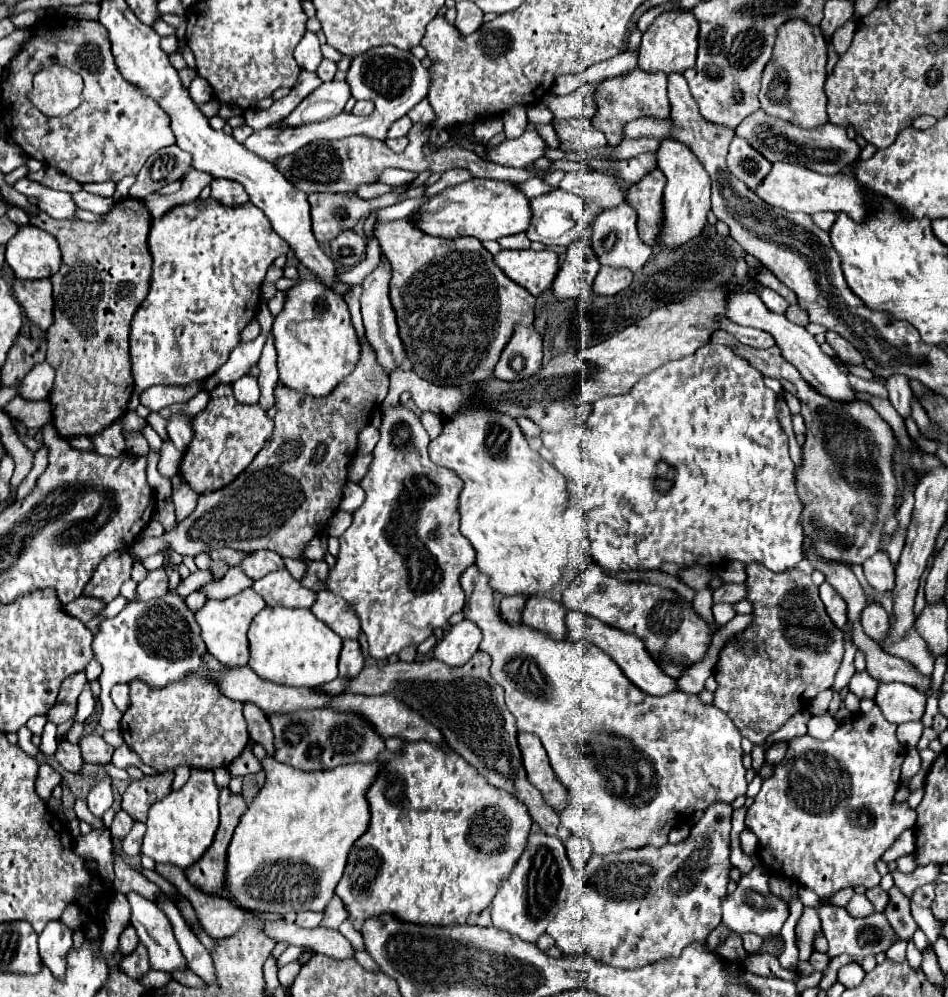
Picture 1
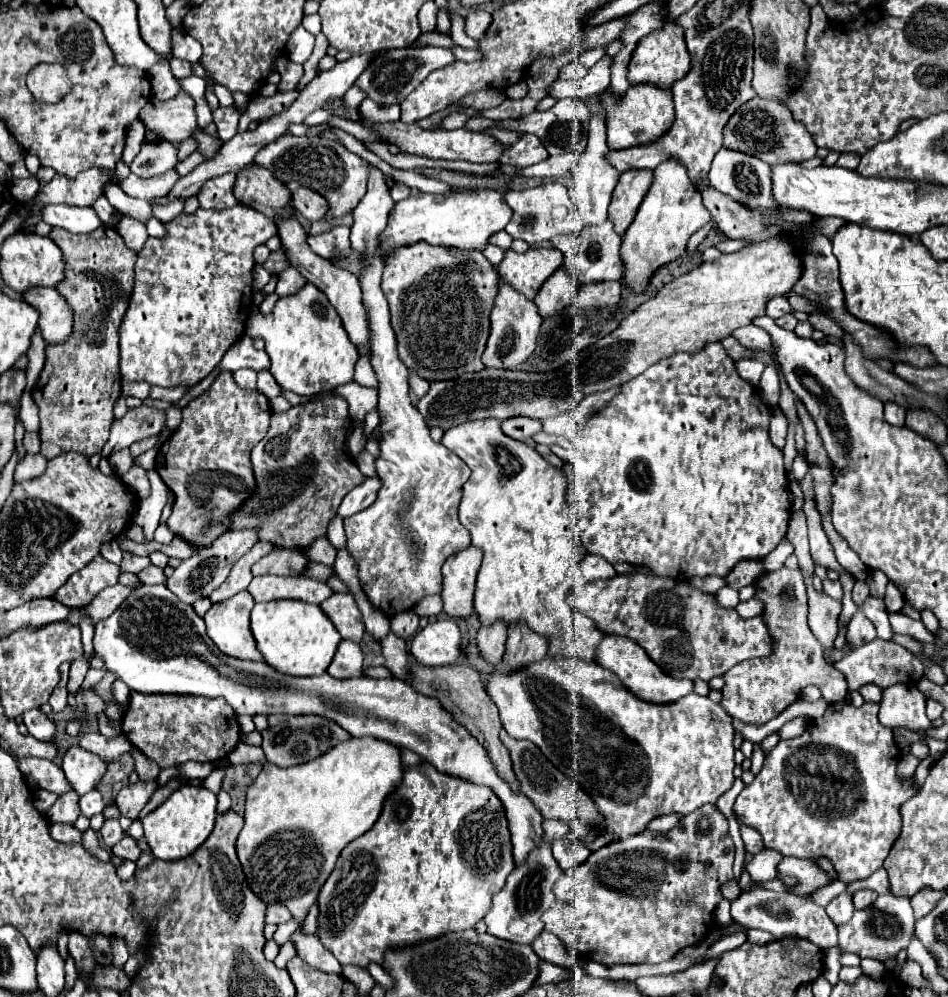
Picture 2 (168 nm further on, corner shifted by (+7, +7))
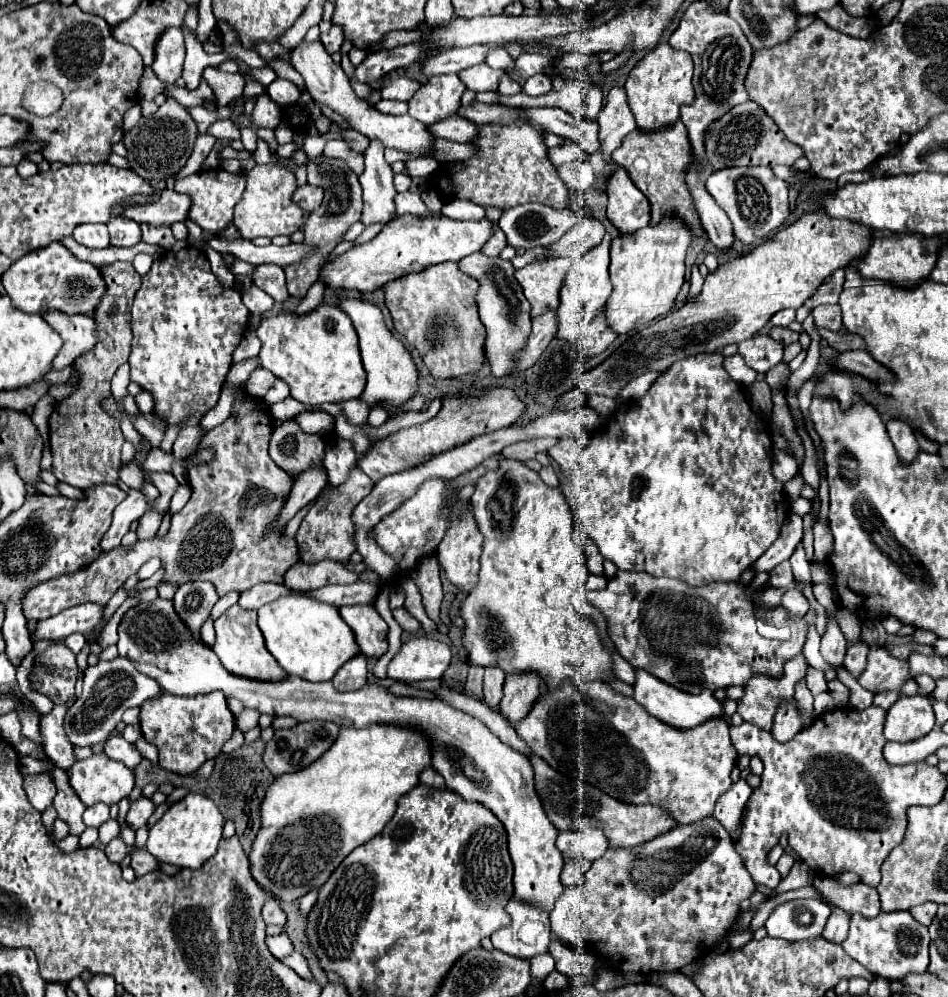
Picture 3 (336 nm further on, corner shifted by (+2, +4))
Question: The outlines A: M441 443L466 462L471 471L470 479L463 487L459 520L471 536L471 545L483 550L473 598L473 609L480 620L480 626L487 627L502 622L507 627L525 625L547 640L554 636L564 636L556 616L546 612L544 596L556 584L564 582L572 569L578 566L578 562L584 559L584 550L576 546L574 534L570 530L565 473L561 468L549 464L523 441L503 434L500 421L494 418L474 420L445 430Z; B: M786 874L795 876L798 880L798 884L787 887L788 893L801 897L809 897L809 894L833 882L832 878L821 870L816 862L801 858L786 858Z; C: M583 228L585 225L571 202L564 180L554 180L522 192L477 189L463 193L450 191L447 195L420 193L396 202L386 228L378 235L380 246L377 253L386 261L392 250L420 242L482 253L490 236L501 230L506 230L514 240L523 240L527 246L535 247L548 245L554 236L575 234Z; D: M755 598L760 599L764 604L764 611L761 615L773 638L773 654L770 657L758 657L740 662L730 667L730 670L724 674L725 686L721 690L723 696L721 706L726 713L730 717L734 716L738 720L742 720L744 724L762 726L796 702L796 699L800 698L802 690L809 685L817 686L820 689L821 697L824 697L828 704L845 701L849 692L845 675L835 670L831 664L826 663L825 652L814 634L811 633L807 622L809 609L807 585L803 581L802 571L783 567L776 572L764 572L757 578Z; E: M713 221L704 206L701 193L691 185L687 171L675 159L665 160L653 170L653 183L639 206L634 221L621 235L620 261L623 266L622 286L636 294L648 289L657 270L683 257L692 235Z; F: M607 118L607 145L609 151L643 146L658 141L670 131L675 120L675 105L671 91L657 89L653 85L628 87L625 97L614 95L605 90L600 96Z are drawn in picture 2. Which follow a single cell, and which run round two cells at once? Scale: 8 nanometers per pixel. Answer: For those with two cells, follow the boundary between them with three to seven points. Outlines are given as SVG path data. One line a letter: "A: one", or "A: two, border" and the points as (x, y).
A: one
B: one
C: two, border (504, 192), (502, 199), (510, 210), (510, 217), (504, 229)
D: one
E: one
F: one

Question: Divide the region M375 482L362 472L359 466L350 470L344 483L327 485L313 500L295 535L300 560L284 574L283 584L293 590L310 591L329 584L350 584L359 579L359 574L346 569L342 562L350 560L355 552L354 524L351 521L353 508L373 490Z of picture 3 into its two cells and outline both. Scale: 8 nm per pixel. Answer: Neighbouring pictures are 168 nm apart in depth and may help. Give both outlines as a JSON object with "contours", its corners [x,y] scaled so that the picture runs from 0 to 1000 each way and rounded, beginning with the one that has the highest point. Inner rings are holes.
{"contours":[[[[379,467],[369,471],[368,479],[363,484],[345,486],[330,502],[322,520],[319,521],[311,537],[316,563],[321,566],[333,566],[341,562],[366,564],[374,554],[373,526],[370,523],[372,510],[393,491],[396,483],[382,473]]],[[[315,562],[300,576],[299,586],[309,592],[327,593],[347,586],[374,585],[378,581],[379,576],[367,573],[359,563],[321,566]]]]}

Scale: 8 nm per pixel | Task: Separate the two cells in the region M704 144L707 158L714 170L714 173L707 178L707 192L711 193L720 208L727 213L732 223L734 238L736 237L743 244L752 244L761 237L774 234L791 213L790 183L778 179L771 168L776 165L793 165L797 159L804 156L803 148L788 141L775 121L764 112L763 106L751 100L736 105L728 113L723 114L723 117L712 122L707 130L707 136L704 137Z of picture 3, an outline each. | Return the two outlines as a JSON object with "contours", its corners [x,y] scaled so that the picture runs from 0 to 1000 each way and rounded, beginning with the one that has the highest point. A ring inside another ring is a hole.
{"contours":[[[[787,101],[770,109],[763,117],[751,122],[743,137],[745,155],[753,172],[776,166],[807,166],[836,165],[841,159],[848,156],[847,148],[831,141],[827,133],[813,117],[806,112],[805,106],[796,101]]],[[[776,166],[753,172],[746,179],[746,193],[767,214],[776,238],[784,245],[793,245],[803,238],[812,237],[832,218],[833,184],[821,180],[815,170],[807,166]]]]}

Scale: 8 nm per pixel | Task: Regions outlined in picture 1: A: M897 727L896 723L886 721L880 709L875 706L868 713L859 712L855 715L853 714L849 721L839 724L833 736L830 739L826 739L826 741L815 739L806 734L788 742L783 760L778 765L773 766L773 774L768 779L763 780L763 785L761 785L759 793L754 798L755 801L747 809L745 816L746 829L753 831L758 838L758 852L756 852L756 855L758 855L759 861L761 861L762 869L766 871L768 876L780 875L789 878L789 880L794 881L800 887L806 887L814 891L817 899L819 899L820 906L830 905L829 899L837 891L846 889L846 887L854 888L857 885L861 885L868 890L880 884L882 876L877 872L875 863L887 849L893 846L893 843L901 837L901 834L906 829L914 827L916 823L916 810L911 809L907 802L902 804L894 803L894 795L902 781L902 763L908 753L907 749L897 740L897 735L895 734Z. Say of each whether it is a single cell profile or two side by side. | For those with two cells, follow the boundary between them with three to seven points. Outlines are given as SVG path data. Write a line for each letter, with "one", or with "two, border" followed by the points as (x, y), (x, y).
A: one

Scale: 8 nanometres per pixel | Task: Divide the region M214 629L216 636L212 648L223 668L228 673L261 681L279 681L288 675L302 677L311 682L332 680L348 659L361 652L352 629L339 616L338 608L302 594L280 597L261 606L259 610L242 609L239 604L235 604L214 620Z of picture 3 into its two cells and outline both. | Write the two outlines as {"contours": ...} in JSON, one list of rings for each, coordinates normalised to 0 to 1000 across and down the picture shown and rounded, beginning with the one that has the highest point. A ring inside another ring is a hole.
{"contours":[[[[312,596],[282,605],[271,615],[282,652],[304,677],[328,684],[350,682],[367,661],[381,654],[371,631],[361,623],[357,610],[351,607]]],[[[252,606],[239,611],[229,622],[226,622],[228,638],[224,647],[225,653],[241,675],[275,683],[294,683],[303,680],[302,673],[294,668],[282,652],[271,621],[271,612],[255,611]]]]}

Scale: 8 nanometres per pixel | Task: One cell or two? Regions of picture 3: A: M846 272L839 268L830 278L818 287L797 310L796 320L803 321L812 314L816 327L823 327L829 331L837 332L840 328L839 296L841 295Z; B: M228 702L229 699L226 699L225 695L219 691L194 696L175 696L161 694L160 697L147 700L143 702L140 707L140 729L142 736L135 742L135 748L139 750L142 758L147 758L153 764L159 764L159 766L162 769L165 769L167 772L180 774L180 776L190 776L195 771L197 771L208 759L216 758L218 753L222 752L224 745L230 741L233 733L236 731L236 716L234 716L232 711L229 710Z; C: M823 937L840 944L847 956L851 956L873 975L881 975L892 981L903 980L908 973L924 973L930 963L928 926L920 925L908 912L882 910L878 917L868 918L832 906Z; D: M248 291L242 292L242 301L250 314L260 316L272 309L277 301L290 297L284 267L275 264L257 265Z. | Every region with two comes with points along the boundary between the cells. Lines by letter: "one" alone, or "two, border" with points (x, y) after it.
A: two, border (837, 304), (819, 304), (812, 313)
B: two, border (141, 736), (157, 750), (158, 763)
C: two, border (852, 914), (847, 934), (840, 944)
D: two, border (252, 284), (256, 284), (275, 301)

